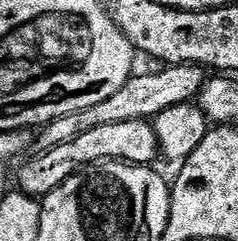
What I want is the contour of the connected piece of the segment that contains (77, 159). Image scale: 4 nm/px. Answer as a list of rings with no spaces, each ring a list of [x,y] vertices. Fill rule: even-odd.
[[[133,119],[121,121],[117,125],[101,125],[97,129],[89,129],[84,135],[75,136],[60,147],[51,148],[43,154],[36,154],[20,169],[17,187],[26,195],[45,197],[53,193],[53,189],[60,187],[70,175],[76,174],[77,168],[87,169],[104,161],[151,165],[154,164],[155,155],[159,154],[159,138],[155,135],[154,126],[148,120]]]

